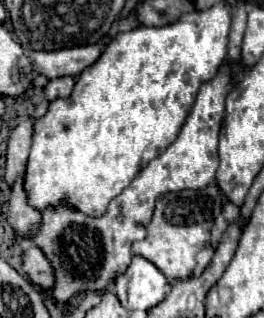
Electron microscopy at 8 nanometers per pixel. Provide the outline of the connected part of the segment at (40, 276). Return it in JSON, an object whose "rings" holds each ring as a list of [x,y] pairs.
{"rings":[[[28,246],[22,252],[22,270],[30,278],[30,282],[34,282],[36,286],[42,286],[44,290],[48,290],[54,284],[52,266],[36,246]]]}

